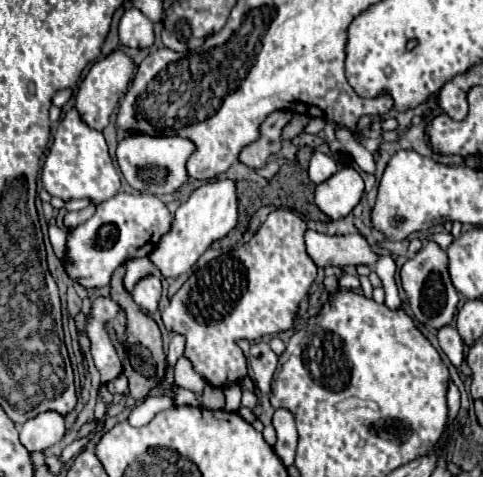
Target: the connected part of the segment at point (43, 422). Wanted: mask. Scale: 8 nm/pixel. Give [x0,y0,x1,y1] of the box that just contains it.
[19,411,65,453]

